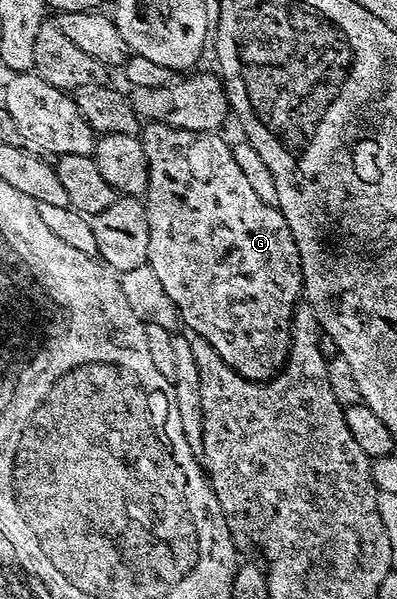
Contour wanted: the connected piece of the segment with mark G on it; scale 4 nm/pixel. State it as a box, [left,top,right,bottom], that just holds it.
[142,123,304,381]

